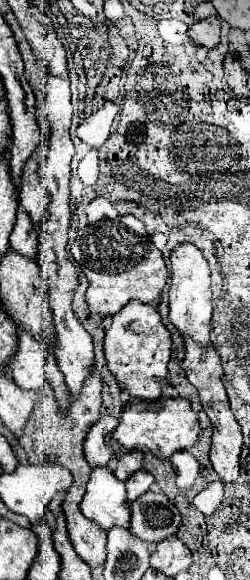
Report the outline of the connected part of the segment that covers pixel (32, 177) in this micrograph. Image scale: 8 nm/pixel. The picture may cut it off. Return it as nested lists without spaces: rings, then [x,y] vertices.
[[[30,159],[24,167],[20,185],[20,207],[30,215],[36,229],[42,227],[42,221],[46,221],[46,209],[50,209],[50,195],[46,193],[38,171],[38,161]]]

